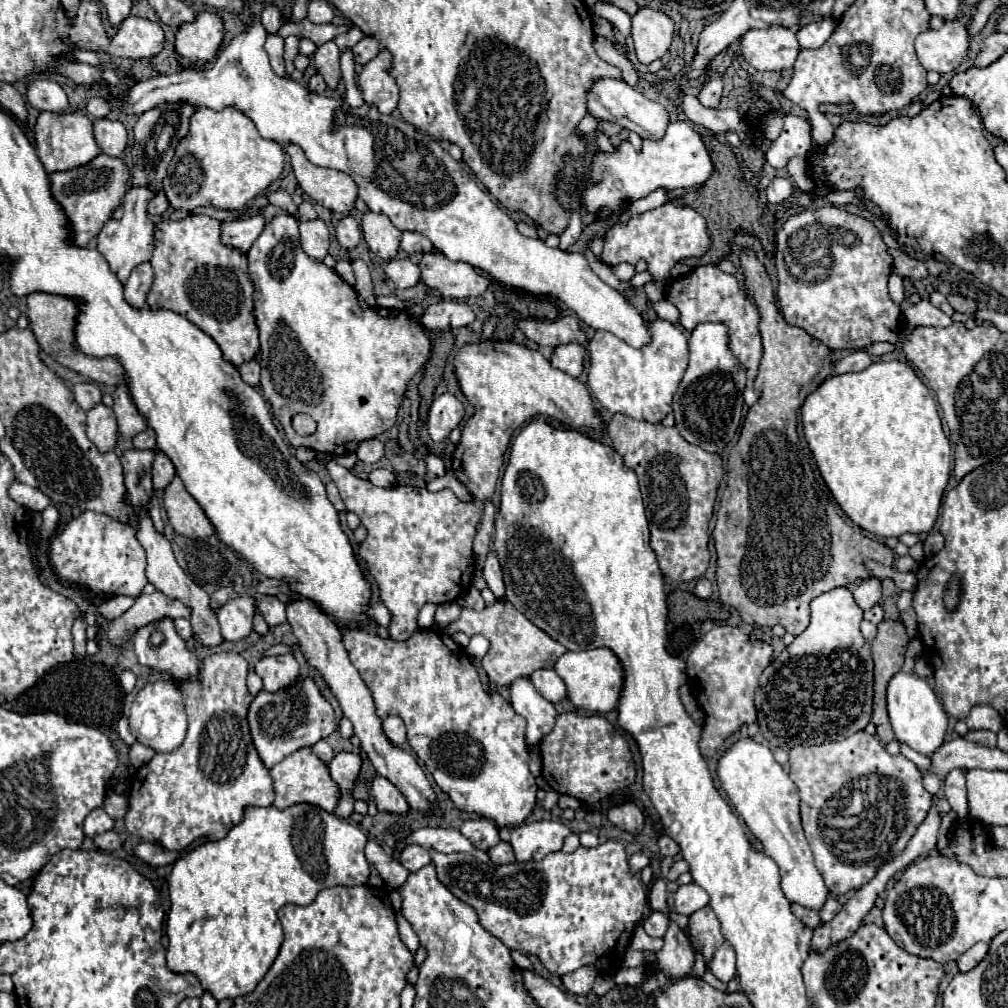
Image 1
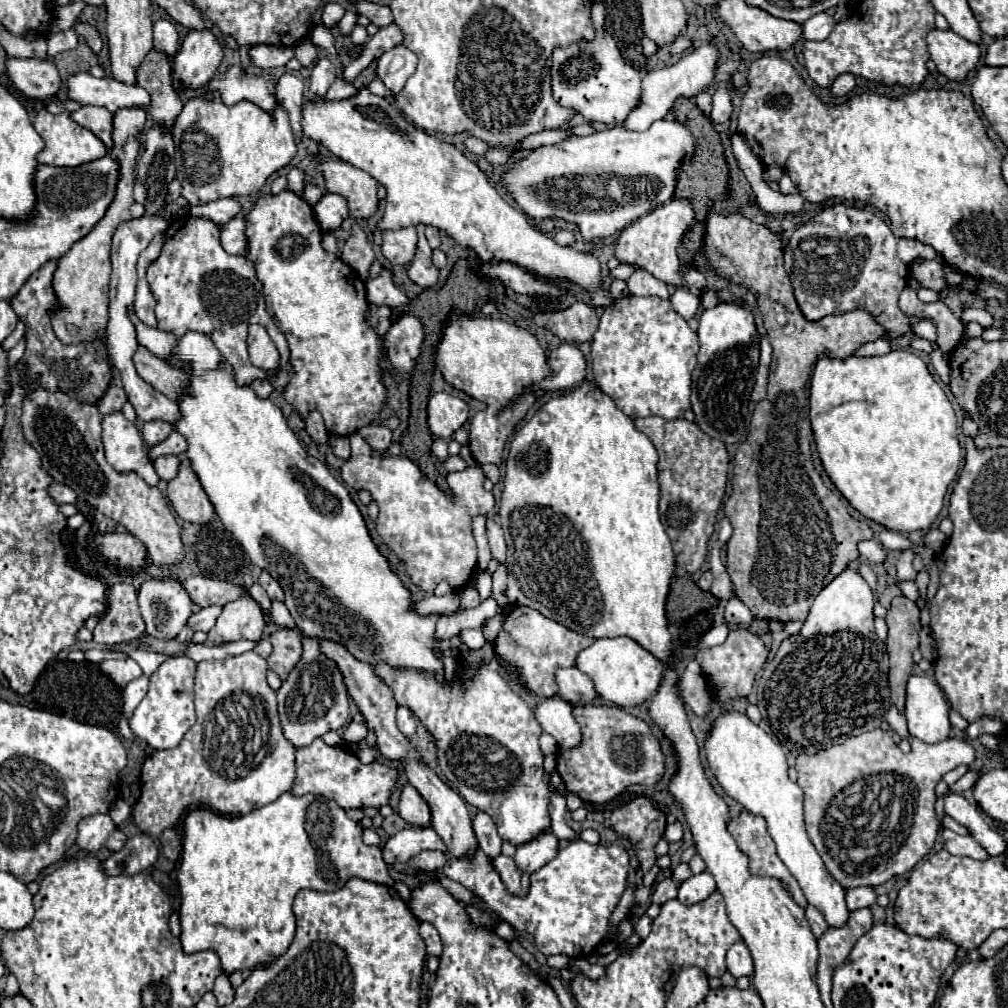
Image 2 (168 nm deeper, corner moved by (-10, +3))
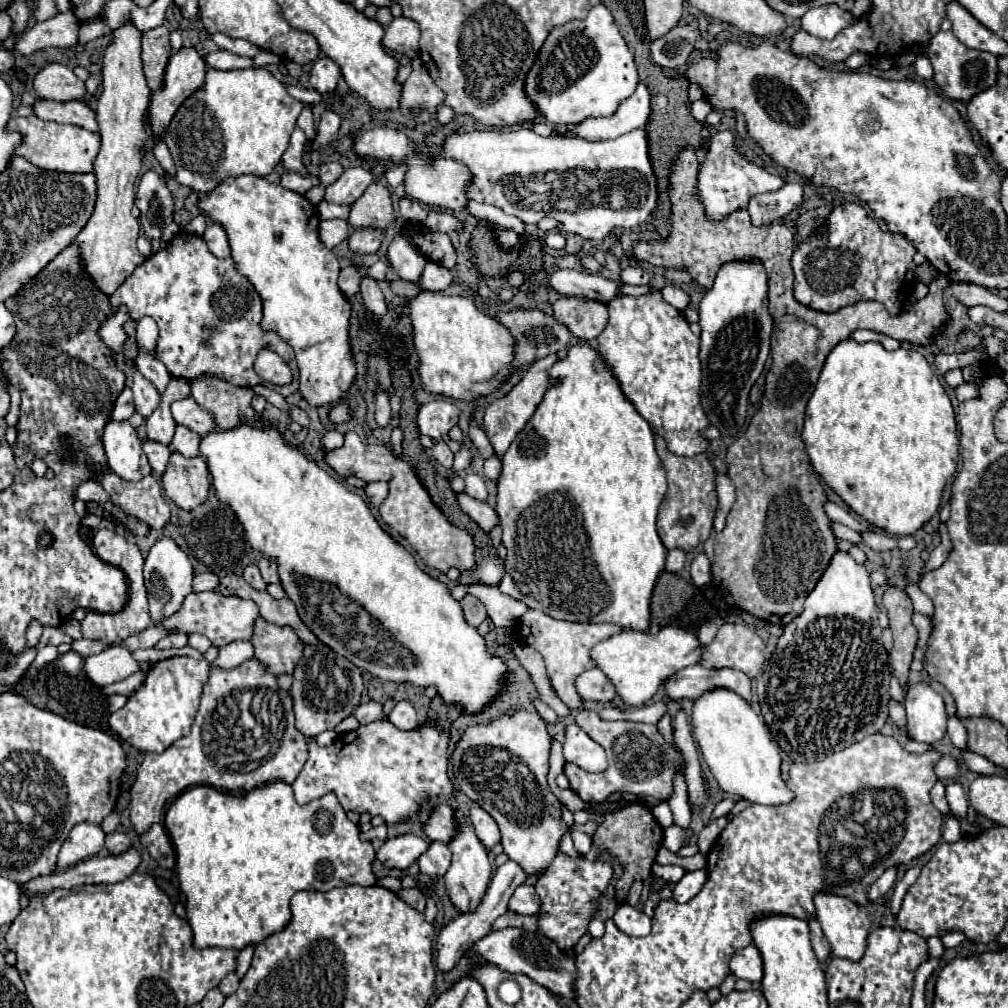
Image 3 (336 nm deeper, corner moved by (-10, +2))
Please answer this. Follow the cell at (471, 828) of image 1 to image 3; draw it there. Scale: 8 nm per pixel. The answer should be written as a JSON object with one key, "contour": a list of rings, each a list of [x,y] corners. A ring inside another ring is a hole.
{"contour":[[[476,803],[472,805],[468,817],[470,817],[470,823],[472,823],[474,831],[476,831],[476,837],[482,841],[482,845],[486,849],[492,849],[494,843],[500,841],[500,831],[498,831],[496,821]]]}

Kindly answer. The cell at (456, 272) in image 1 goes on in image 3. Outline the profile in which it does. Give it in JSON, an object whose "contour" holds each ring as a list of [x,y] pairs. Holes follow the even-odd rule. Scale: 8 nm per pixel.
{"contour":[[[560,269],[552,275],[550,287],[560,295],[586,297],[600,303],[610,303],[620,295],[620,285],[604,275],[590,275],[574,269]]]}

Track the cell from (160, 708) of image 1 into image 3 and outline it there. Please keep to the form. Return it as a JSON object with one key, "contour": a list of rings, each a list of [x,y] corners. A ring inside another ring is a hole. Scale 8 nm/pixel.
{"contour":[[[172,657],[158,661],[150,667],[142,687],[128,697],[126,705],[108,717],[110,729],[144,753],[162,753],[174,741],[190,733],[194,715],[198,711],[198,699],[208,681],[210,663],[192,657]]]}

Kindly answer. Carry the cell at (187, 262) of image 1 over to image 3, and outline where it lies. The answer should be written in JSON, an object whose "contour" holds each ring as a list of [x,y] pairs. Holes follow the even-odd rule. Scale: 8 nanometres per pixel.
{"contour":[[[178,233],[166,249],[152,253],[148,257],[148,261],[144,261],[110,297],[112,309],[118,311],[120,307],[128,307],[128,321],[124,323],[124,333],[126,333],[126,343],[122,345],[122,353],[128,361],[134,361],[138,355],[136,349],[136,323],[142,317],[152,317],[158,323],[160,335],[156,341],[156,349],[154,355],[166,365],[166,369],[170,371],[172,377],[178,379],[186,379],[186,381],[194,381],[200,379],[204,375],[208,377],[216,377],[222,379],[226,383],[232,383],[236,387],[256,387],[256,385],[264,385],[264,381],[254,373],[252,365],[254,359],[258,355],[260,349],[270,349],[276,351],[292,369],[294,379],[290,385],[270,385],[274,391],[282,393],[284,397],[292,395],[298,389],[298,367],[296,367],[296,359],[294,359],[294,351],[292,347],[282,341],[278,335],[274,335],[272,331],[262,331],[260,327],[260,319],[262,319],[262,299],[256,293],[256,289],[252,287],[252,283],[238,273],[238,269],[234,267],[232,257],[226,259],[214,259],[214,255],[210,255],[206,243],[202,243],[200,237],[196,235],[188,235],[188,233]]]}

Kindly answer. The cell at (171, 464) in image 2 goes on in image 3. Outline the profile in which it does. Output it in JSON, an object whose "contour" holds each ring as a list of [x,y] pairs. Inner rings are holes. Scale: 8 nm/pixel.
{"contour":[[[146,439],[146,441],[142,443],[142,449],[144,449],[144,453],[148,455],[148,463],[150,463],[152,471],[162,473],[162,471],[168,467],[168,459],[170,459],[170,447],[168,447],[168,445],[162,445],[162,443],[158,443],[158,441]]]}

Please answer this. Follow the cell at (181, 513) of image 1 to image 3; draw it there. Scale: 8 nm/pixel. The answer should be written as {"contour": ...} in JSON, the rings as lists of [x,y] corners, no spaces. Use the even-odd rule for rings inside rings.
{"contour":[[[174,451],[170,455],[168,467],[162,473],[164,493],[182,509],[190,511],[202,499],[206,499],[210,489],[210,473],[202,457],[188,459],[182,453]]]}

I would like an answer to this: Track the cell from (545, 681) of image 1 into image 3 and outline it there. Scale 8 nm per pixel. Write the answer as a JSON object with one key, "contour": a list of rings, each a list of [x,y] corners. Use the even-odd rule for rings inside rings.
{"contour":[[[594,667],[590,671],[584,671],[582,675],[578,675],[576,687],[578,687],[578,693],[582,695],[584,701],[610,703],[616,697],[614,685],[610,683],[610,679],[598,667]]]}

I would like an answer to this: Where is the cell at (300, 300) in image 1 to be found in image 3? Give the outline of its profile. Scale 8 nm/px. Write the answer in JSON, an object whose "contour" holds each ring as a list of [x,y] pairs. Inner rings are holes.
{"contour":[[[240,175],[222,181],[214,191],[196,201],[196,207],[222,225],[236,269],[250,279],[264,303],[262,327],[280,335],[296,353],[300,393],[312,407],[332,403],[330,421],[348,421],[346,391],[356,377],[348,343],[350,303],[340,293],[336,279],[338,259],[318,239],[318,211],[300,193],[268,183],[258,175]]]}

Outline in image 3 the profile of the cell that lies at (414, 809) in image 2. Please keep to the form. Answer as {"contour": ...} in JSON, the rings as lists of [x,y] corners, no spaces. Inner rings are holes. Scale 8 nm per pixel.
{"contour":[[[448,803],[438,805],[434,809],[434,813],[430,815],[430,819],[428,819],[424,829],[426,829],[426,835],[432,841],[450,843],[456,837],[456,829],[458,829],[458,823],[456,823],[456,817],[454,817],[454,809]]]}

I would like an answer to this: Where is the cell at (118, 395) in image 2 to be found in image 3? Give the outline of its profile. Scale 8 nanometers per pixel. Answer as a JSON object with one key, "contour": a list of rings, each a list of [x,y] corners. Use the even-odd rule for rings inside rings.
{"contour":[[[124,387],[124,391],[120,393],[120,397],[116,399],[112,419],[114,419],[114,421],[128,421],[128,419],[132,417],[132,413],[134,413],[132,391],[130,391],[130,387]]]}

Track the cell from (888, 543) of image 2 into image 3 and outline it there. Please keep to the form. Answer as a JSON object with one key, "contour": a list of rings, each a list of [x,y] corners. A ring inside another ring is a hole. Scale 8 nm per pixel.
{"contour":[[[827,501],[824,510],[828,517],[835,522],[842,523],[851,529],[854,529],[858,533],[869,531],[869,526],[862,523],[856,516],[840,507],[832,501]]]}

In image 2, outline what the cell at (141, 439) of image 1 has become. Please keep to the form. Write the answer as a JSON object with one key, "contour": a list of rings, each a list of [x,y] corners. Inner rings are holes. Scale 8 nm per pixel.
{"contour":[[[146,422],[142,426],[142,438],[148,446],[156,446],[164,438],[168,438],[170,432],[172,432],[172,424],[168,422]]]}

